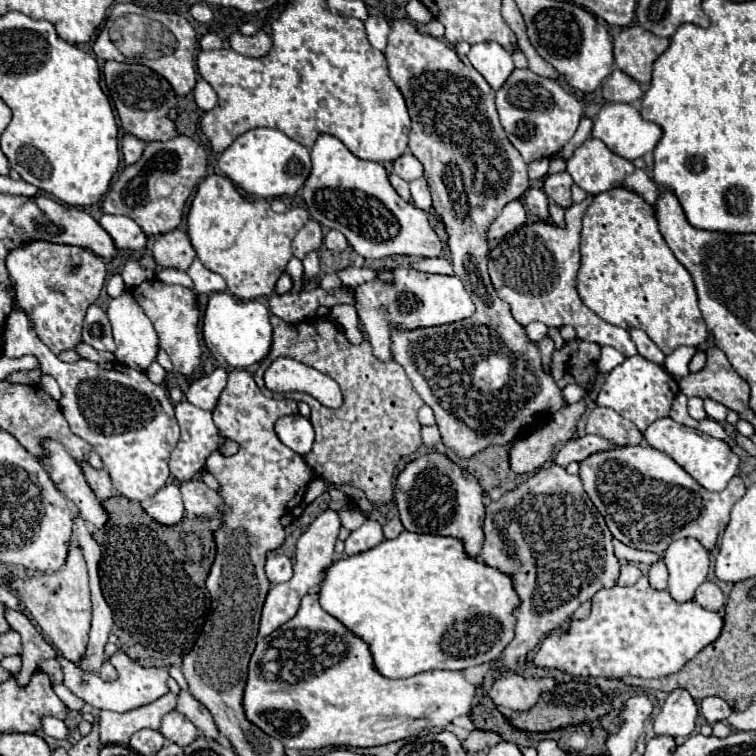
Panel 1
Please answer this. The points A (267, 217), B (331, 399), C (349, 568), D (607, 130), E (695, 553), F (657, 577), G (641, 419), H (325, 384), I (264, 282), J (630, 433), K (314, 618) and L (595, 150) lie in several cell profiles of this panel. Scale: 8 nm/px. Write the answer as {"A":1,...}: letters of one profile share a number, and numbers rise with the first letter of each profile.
{"A":1,"B":2,"C":3,"D":4,"E":5,"F":6,"G":7,"H":2,"I":1,"J":8,"K":9,"L":10}

